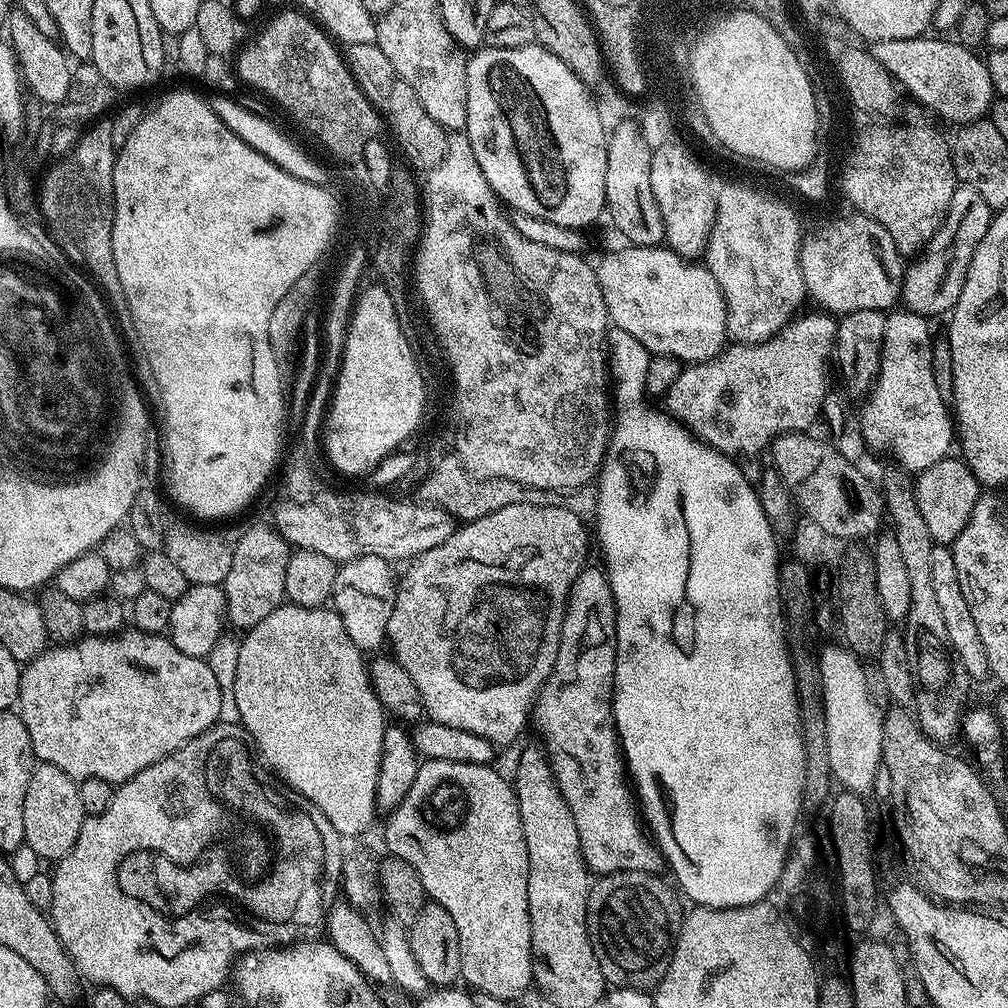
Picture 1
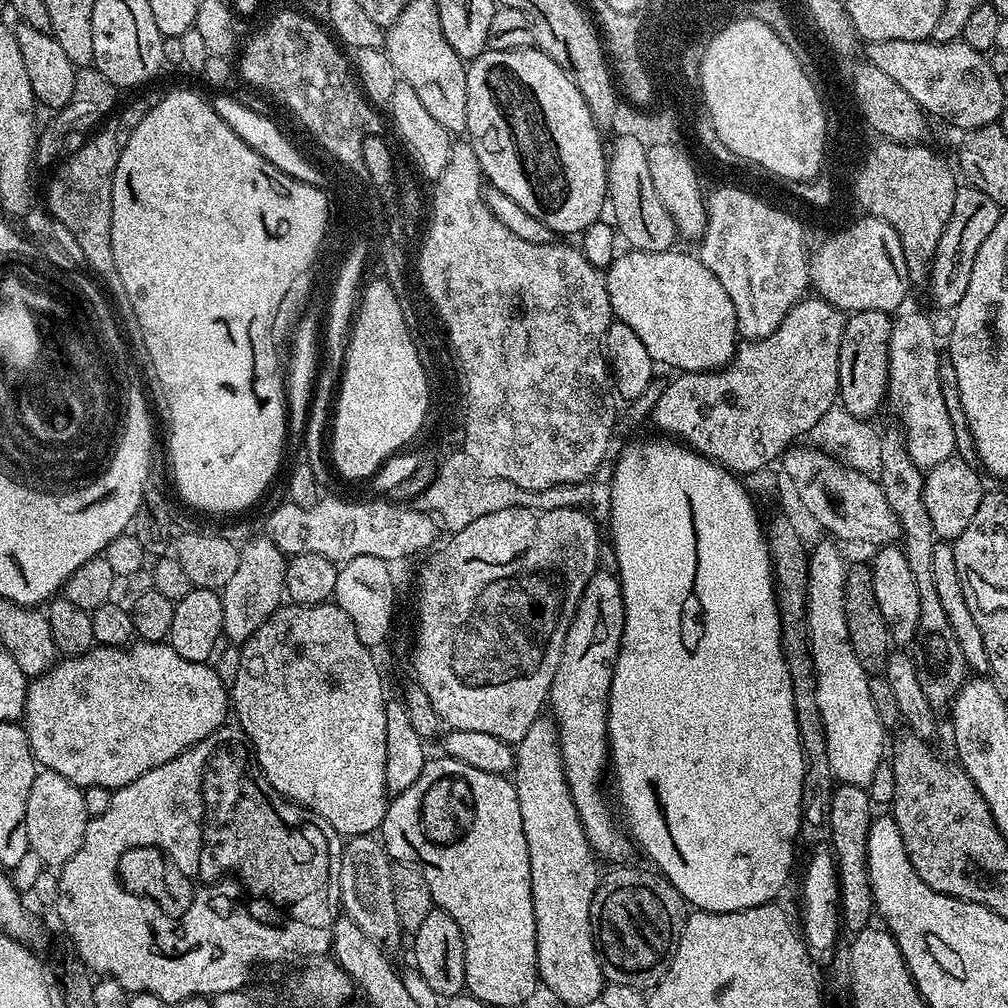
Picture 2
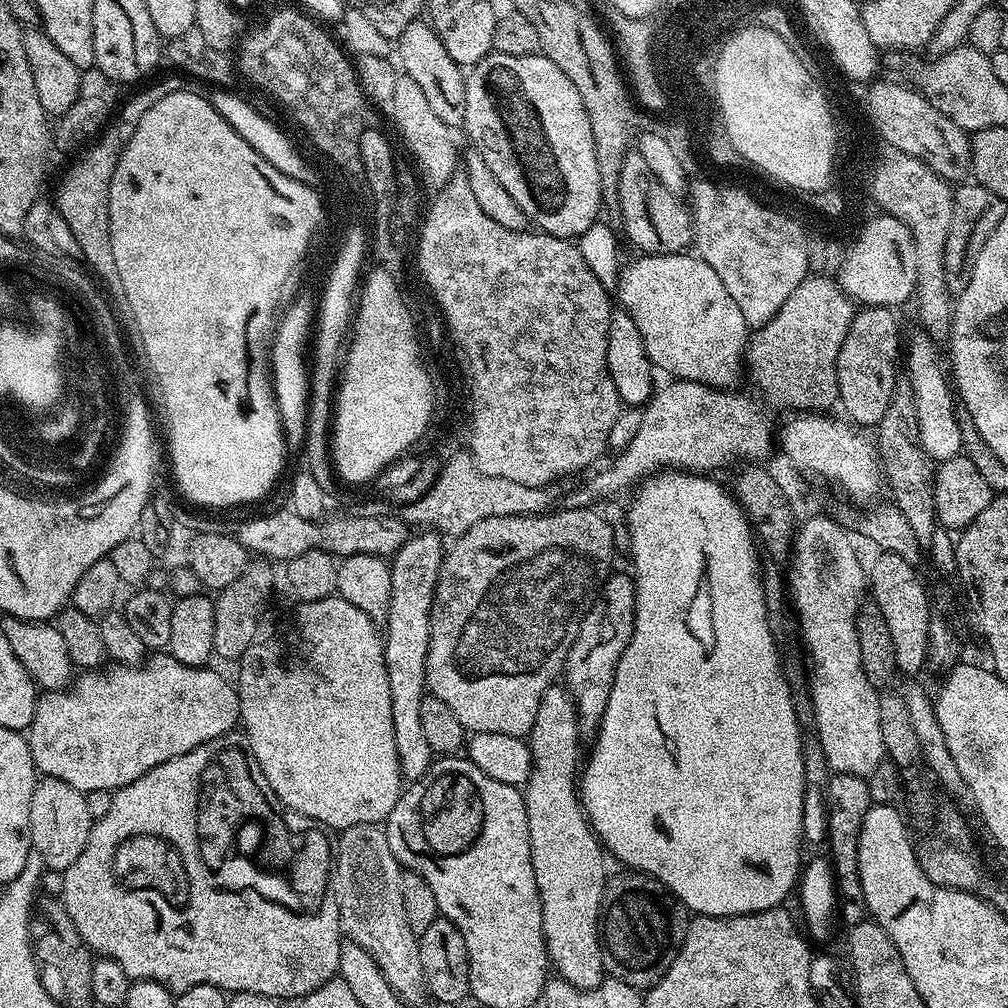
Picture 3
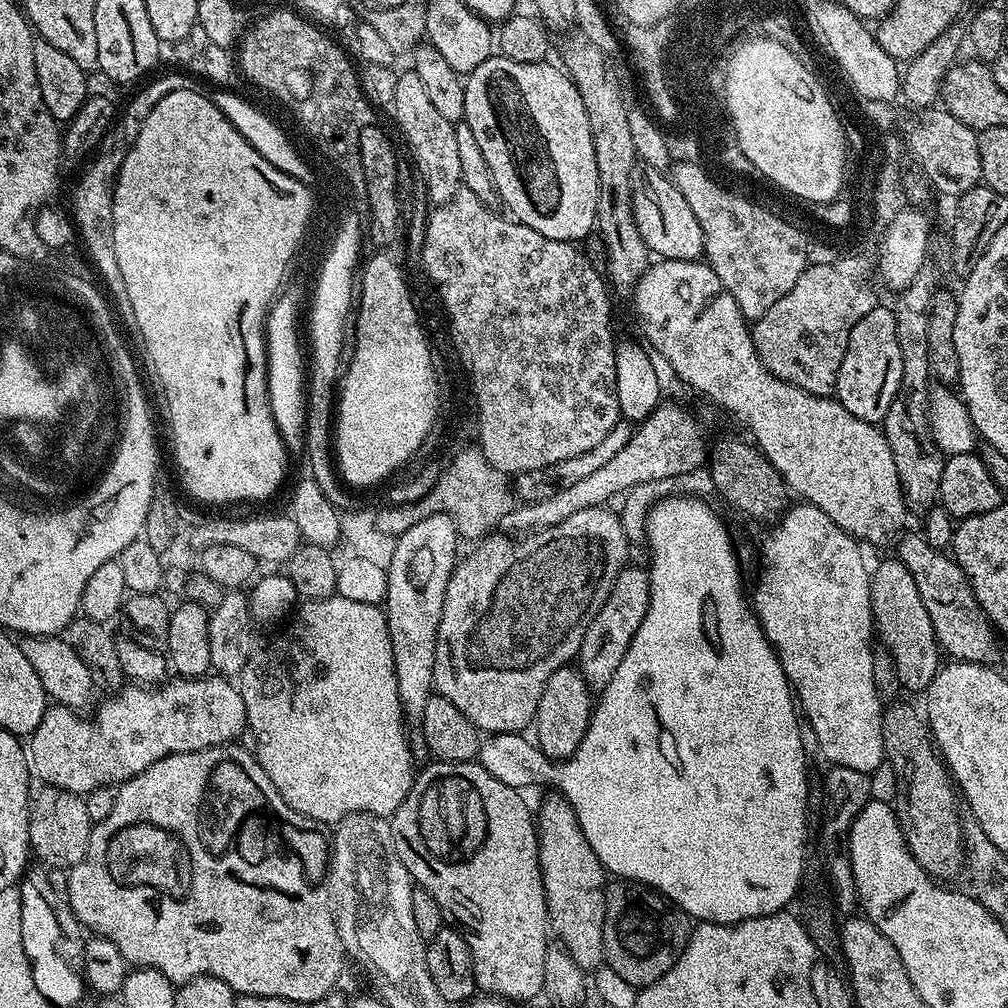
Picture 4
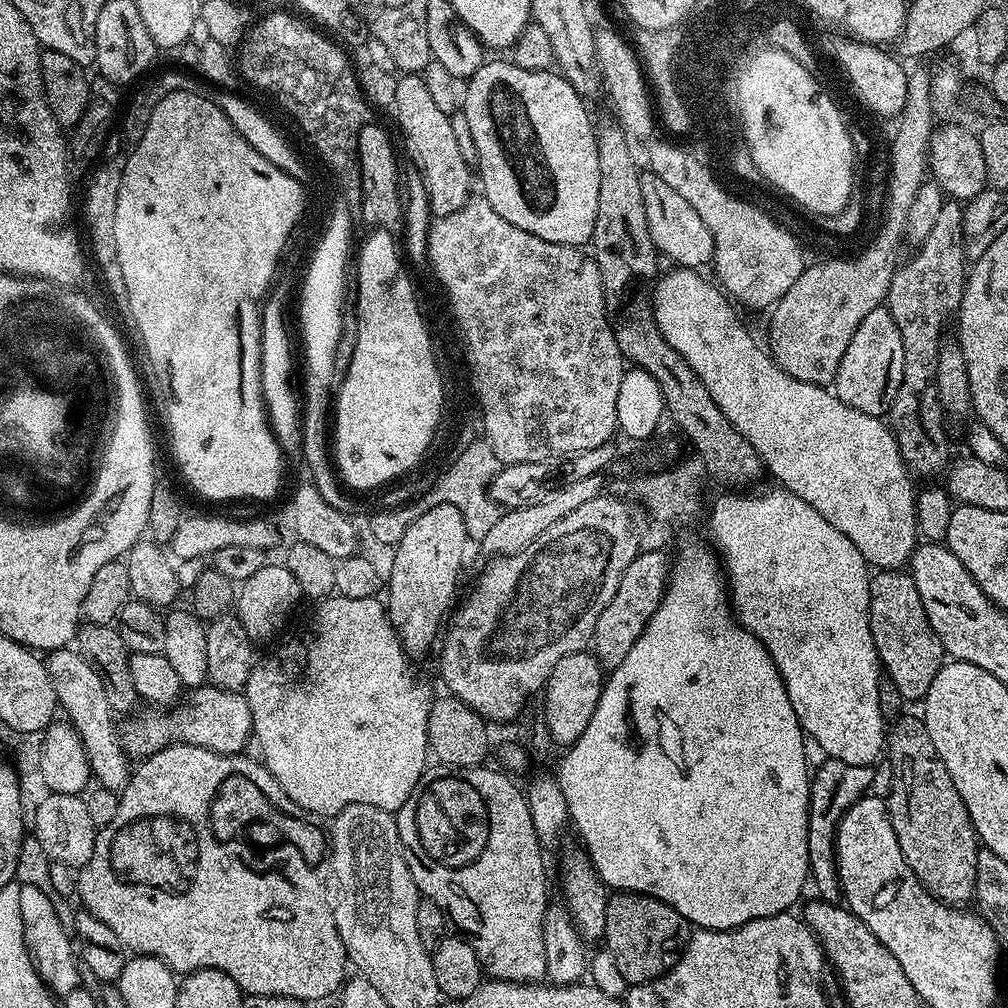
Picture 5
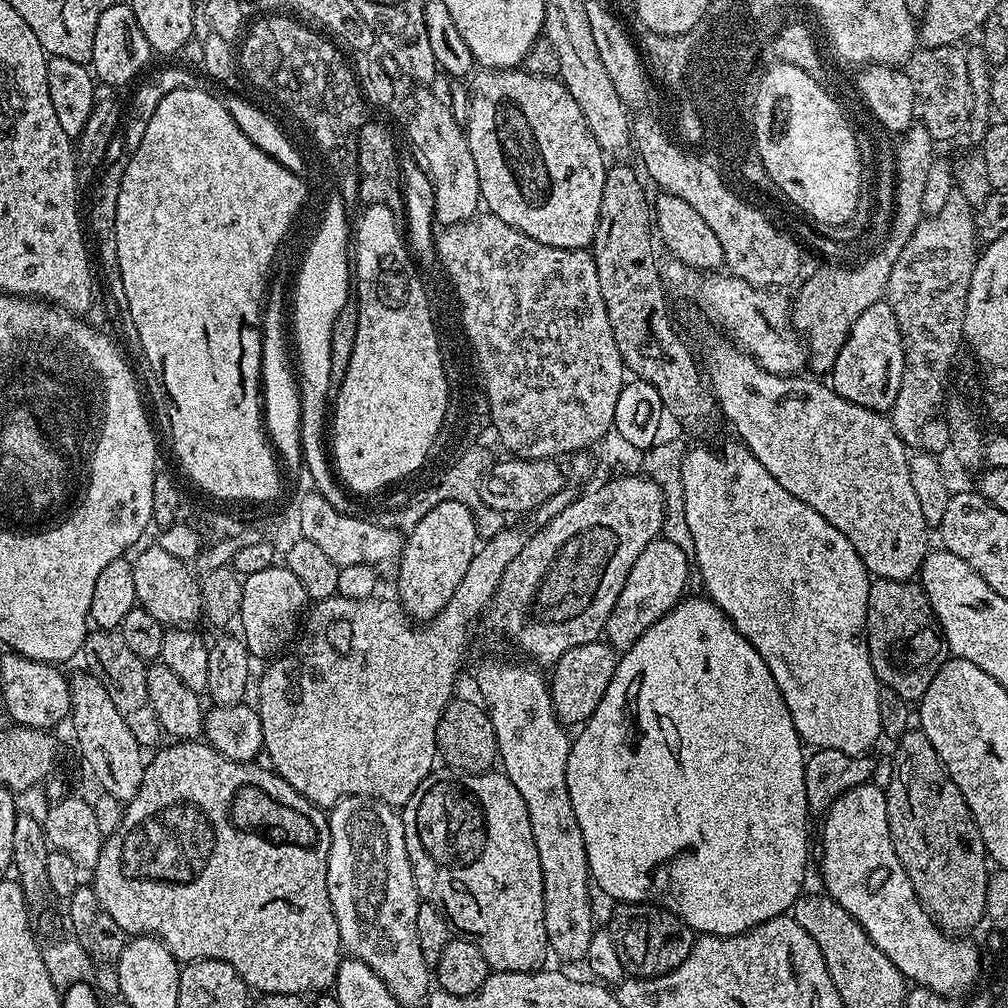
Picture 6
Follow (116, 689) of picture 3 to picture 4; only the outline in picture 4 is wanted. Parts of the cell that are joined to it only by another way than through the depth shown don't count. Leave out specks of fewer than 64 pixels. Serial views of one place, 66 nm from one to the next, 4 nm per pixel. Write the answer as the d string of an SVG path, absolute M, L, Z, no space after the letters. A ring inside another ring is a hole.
M219 674L172 678L159 686L124 686L109 696L112 697L97 710L93 720L83 720L79 711L70 708L49 706L26 744L28 767L31 775L41 780L41 785L77 794L119 786L170 754L186 754L219 744L231 744L240 731L245 731L248 722L239 687Z

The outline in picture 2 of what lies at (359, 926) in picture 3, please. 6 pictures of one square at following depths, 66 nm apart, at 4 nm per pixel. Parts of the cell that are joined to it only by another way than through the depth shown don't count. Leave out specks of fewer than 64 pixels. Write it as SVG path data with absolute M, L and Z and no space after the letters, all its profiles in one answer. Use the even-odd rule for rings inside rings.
M375 835L353 836L345 843L340 863L340 906L343 915L358 922L374 942L392 940L402 932L392 897L392 866L388 851Z

